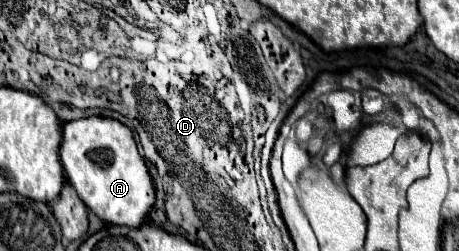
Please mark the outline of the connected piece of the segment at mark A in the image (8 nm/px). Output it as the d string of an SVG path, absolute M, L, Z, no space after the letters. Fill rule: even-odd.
M87 117L63 123L59 147L67 181L99 219L113 225L139 227L155 201L155 189L129 127L109 117Z

